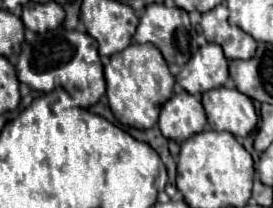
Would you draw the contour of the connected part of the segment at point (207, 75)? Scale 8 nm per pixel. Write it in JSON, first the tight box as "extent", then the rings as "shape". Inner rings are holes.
{"extent":[177,44,227,96],"shape":[[[217,44],[201,46],[177,76],[177,84],[193,96],[199,96],[213,88],[221,88],[227,82],[227,58]]]}

